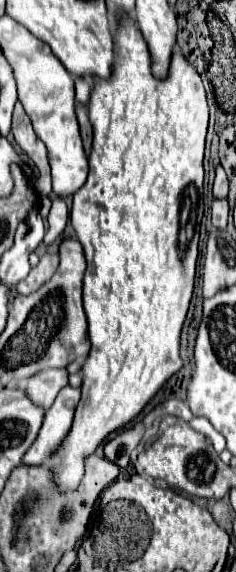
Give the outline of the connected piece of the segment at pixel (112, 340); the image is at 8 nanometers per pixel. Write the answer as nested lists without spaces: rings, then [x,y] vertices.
[[[124,18],[122,20],[122,26],[118,26],[118,30],[116,30],[116,44],[118,44],[118,58],[116,58],[116,62],[114,62],[114,74],[112,74],[112,78],[108,80],[108,82],[94,82],[96,86],[94,86],[94,92],[92,92],[92,96],[90,96],[90,102],[88,102],[88,114],[90,114],[90,122],[92,122],[92,130],[94,130],[94,140],[92,140],[92,152],[90,152],[90,174],[88,174],[88,180],[86,180],[86,184],[74,194],[74,204],[72,204],[72,212],[70,212],[70,222],[72,222],[72,228],[74,228],[74,232],[76,232],[76,236],[78,236],[78,242],[82,244],[82,248],[84,248],[84,256],[86,256],[86,274],[84,274],[84,310],[86,310],[86,316],[88,316],[88,338],[90,338],[90,342],[92,342],[92,348],[90,348],[90,354],[86,356],[86,360],[84,360],[84,364],[82,364],[82,378],[84,378],[84,382],[82,382],[82,398],[80,398],[80,404],[78,404],[78,408],[76,408],[76,416],[74,416],[74,424],[72,424],[72,428],[70,428],[70,434],[62,440],[62,444],[56,448],[56,454],[52,456],[52,472],[54,472],[54,484],[56,484],[56,488],[60,490],[60,492],[70,492],[70,490],[74,490],[74,488],[78,488],[78,484],[80,484],[80,480],[84,478],[84,464],[86,464],[86,458],[88,456],[92,456],[94,452],[96,452],[96,448],[112,434],[112,432],[116,432],[118,428],[122,428],[122,426],[126,426],[128,422],[132,422],[142,410],[144,410],[144,406],[162,390],[162,386],[176,374],[176,372],[180,372],[182,368],[184,368],[184,362],[182,362],[182,358],[180,358],[180,336],[182,336],[182,326],[184,326],[184,322],[186,322],[186,314],[188,314],[188,308],[190,308],[190,300],[192,300],[192,292],[194,292],[194,282],[195,282],[195,274],[196,274],[196,260],[198,260],[199,255],[199,232],[198,230],[194,233],[194,238],[192,238],[192,242],[188,244],[188,248],[186,250],[178,250],[178,230],[180,230],[180,212],[182,212],[182,202],[184,202],[184,198],[190,198],[190,204],[192,204],[192,198],[202,198],[202,188],[204,183],[204,167],[203,167],[203,159],[204,159],[204,138],[206,138],[206,128],[208,128],[208,104],[206,104],[206,92],[204,92],[204,86],[202,86],[202,80],[200,80],[200,74],[186,62],[186,58],[182,58],[180,54],[176,54],[174,52],[174,58],[172,58],[172,66],[170,66],[170,72],[168,72],[168,78],[166,80],[156,80],[154,76],[152,76],[152,72],[150,72],[150,54],[148,54],[148,46],[146,46],[146,42],[144,42],[144,38],[142,38],[142,34],[140,34],[140,30],[136,28],[136,22],[130,22],[130,18]]]

